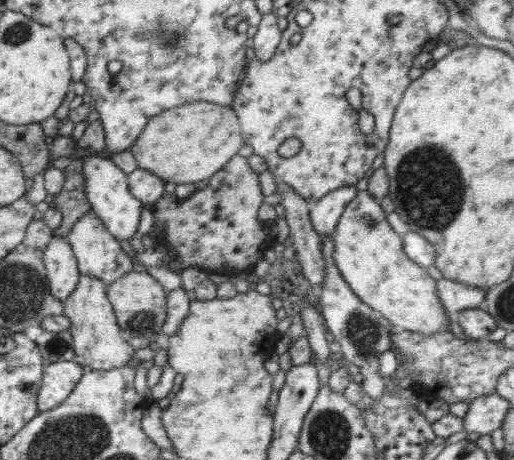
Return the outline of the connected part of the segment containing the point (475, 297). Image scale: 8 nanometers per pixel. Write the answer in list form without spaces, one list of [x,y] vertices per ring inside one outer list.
[[[441,278],[437,282],[437,295],[445,306],[445,312],[449,316],[449,332],[469,341],[471,336],[465,334],[465,330],[454,322],[457,313],[465,308],[477,308],[485,299],[487,289],[481,286],[469,286],[461,282],[455,282],[449,278]]]

